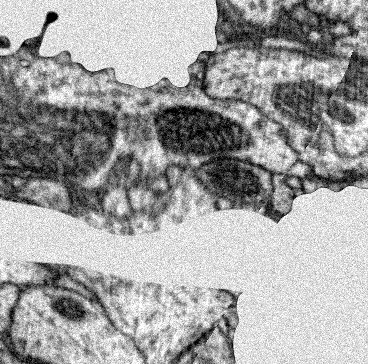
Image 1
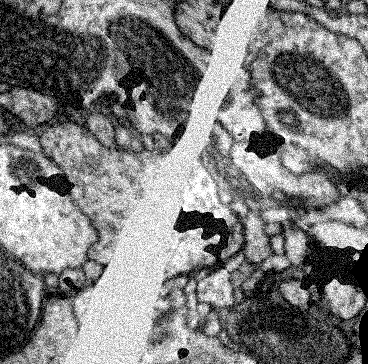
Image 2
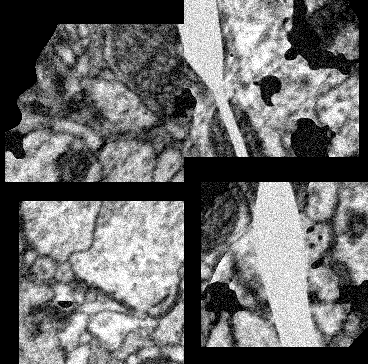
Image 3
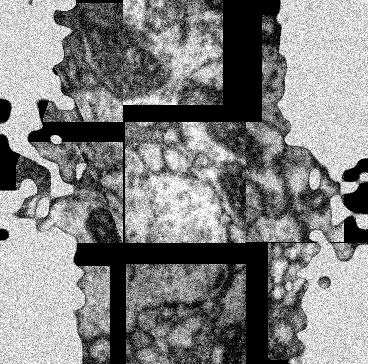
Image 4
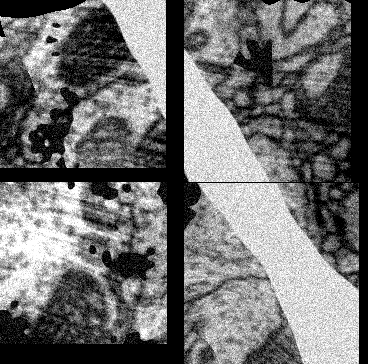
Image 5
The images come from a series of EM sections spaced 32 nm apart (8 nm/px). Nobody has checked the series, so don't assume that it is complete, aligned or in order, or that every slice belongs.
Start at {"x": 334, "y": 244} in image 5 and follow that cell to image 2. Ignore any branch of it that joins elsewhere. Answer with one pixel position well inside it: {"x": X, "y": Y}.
{"x": 94, "y": 269}

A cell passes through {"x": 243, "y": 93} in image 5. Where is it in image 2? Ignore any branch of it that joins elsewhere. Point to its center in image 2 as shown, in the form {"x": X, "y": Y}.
{"x": 278, "y": 216}

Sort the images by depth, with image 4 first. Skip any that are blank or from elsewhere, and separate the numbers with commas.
4, 3, 2, 1, 5

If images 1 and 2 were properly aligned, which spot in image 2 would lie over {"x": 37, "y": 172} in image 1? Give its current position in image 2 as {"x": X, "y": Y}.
{"x": 28, "y": 84}

